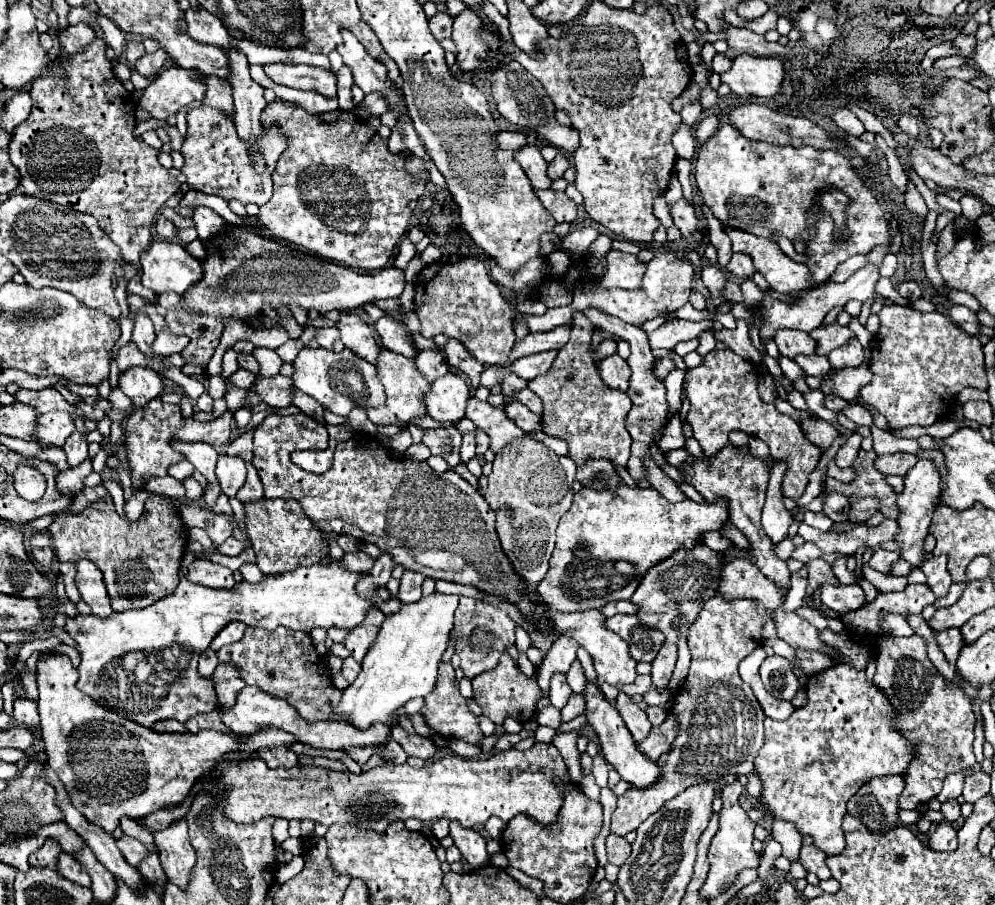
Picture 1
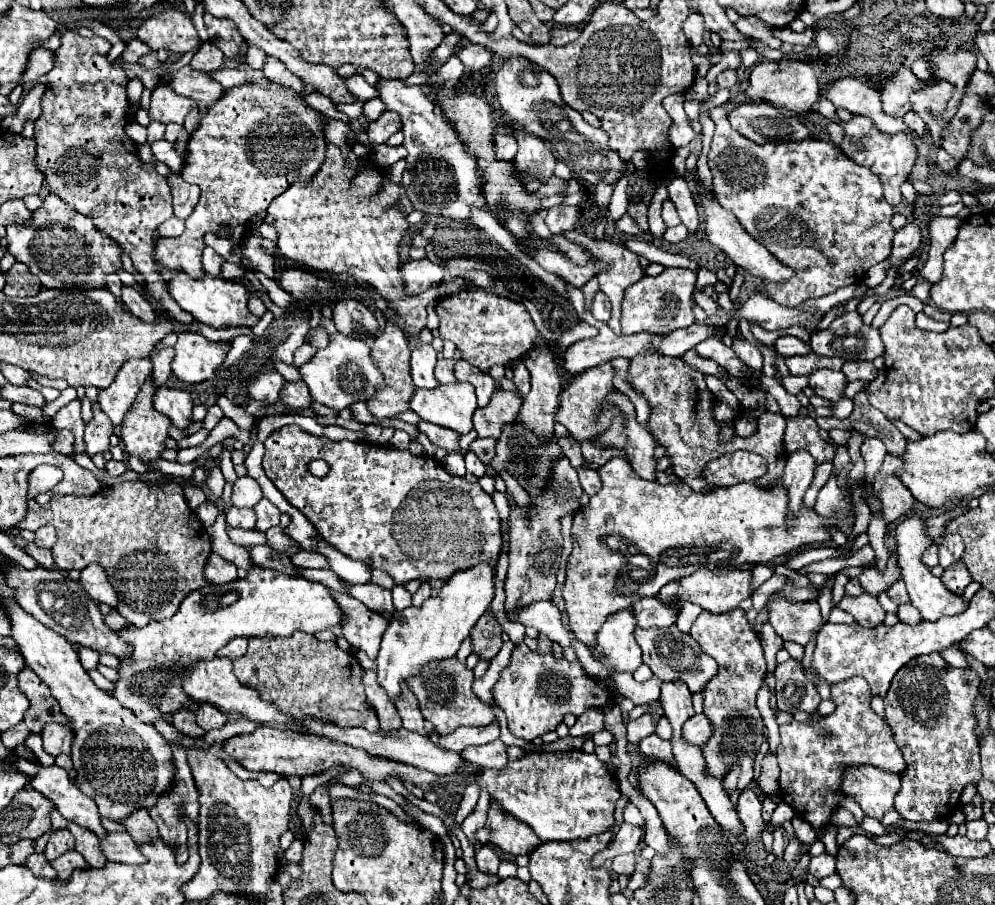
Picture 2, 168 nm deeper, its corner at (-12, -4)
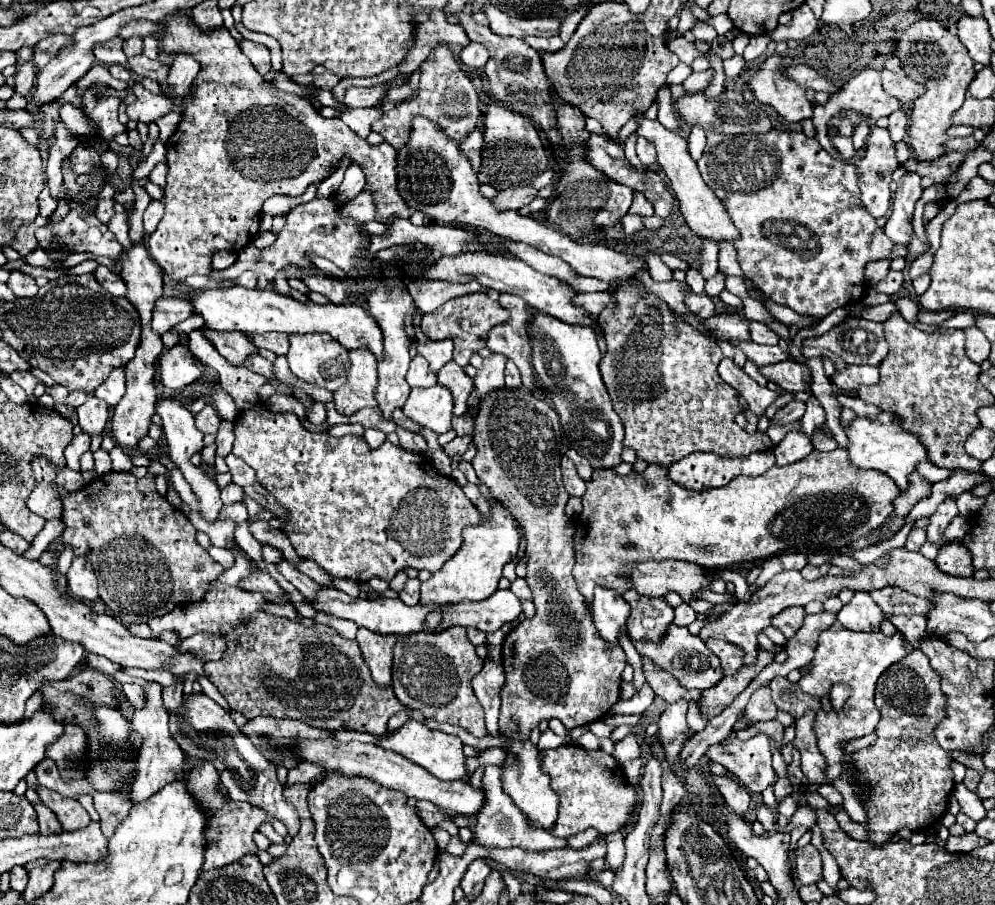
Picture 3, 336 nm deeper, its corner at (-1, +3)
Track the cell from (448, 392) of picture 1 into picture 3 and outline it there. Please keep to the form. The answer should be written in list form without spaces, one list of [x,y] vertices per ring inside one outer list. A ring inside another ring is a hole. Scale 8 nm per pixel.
[[[439,384],[433,388],[413,388],[403,406],[407,418],[437,434],[451,430],[451,410],[453,396]]]

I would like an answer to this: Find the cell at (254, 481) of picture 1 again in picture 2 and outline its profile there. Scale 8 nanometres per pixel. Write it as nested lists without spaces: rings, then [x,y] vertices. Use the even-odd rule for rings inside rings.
[[[262,497],[260,503],[256,503],[254,513],[258,517],[256,521],[258,531],[268,531],[272,525],[278,523],[278,517],[280,517],[280,509],[274,503],[270,503],[266,497]]]

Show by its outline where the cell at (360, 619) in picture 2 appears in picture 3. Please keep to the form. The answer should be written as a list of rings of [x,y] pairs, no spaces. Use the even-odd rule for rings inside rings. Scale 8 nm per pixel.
[[[281,558],[275,566],[277,566],[277,570],[285,576],[285,580],[289,580],[289,582],[291,582],[307,600],[313,600],[313,598],[315,598],[317,590],[321,588],[319,584],[315,584],[309,576],[301,574],[295,566],[291,566],[291,564],[289,564],[287,560],[283,560],[283,558]]]

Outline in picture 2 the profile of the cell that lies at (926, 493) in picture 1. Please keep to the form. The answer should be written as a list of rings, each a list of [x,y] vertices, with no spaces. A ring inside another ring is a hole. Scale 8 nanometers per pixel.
[[[908,515],[896,525],[894,535],[896,535],[896,555],[898,555],[898,565],[902,569],[902,579],[904,579],[906,587],[908,587],[910,601],[918,607],[922,617],[926,621],[936,621],[942,615],[958,615],[958,613],[962,613],[968,607],[968,603],[962,597],[952,595],[942,585],[942,581],[930,573],[930,567],[926,567],[922,563],[922,553],[932,545],[932,539],[930,539],[928,527],[926,527],[926,519],[922,519],[920,515]]]

